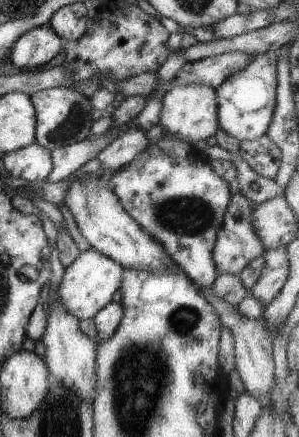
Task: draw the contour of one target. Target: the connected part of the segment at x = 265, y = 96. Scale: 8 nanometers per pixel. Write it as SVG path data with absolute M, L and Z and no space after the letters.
M271 51L255 54L251 63L241 71L229 75L215 89L217 95L217 126L227 135L241 141L255 140L265 134L269 126L275 106L275 89L277 88L276 73L277 56Z

